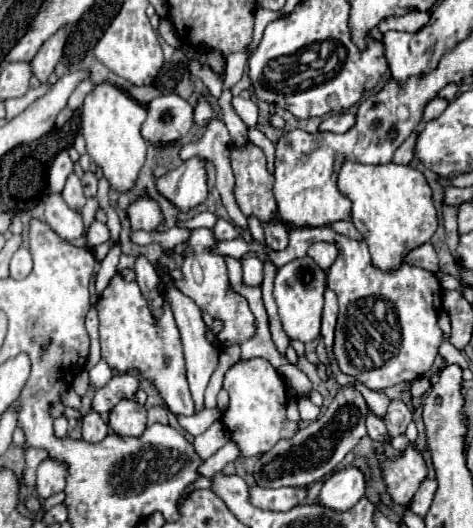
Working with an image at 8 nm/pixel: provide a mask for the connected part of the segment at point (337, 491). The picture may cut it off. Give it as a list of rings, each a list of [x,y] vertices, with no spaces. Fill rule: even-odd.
[[[358,466],[336,470],[322,486],[318,502],[336,512],[350,510],[366,492],[366,474]]]

